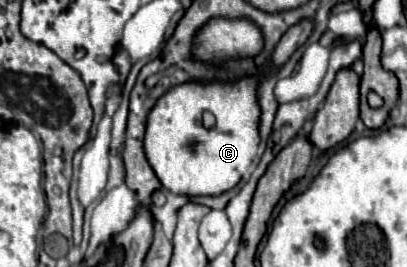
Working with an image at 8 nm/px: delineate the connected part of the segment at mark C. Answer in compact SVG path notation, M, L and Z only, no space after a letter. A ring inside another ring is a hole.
M244 76L240 80L212 80L212 82L184 82L172 86L164 96L158 98L146 118L144 152L146 160L158 176L160 184L168 192L185 196L215 196L232 190L260 148L258 132L258 76ZM210 110L216 116L216 128L204 130L202 114Z

